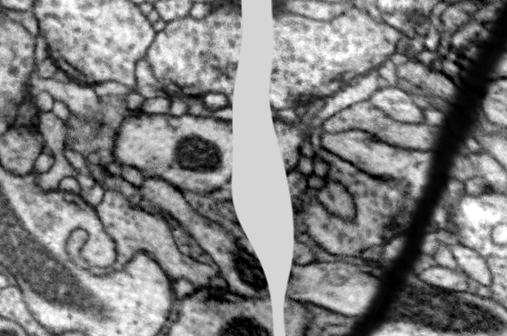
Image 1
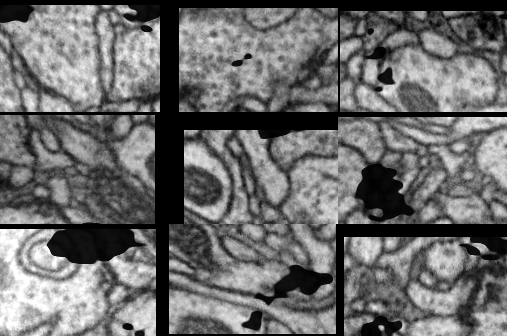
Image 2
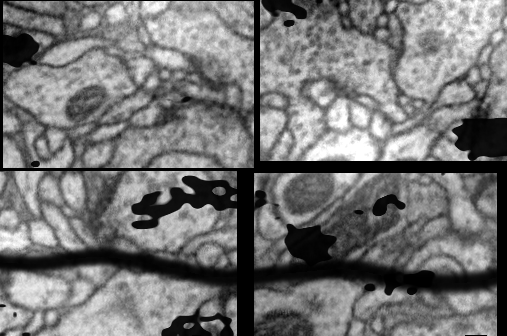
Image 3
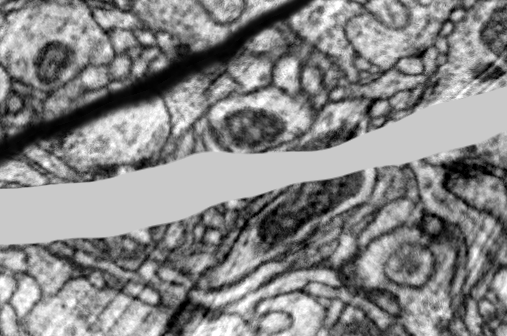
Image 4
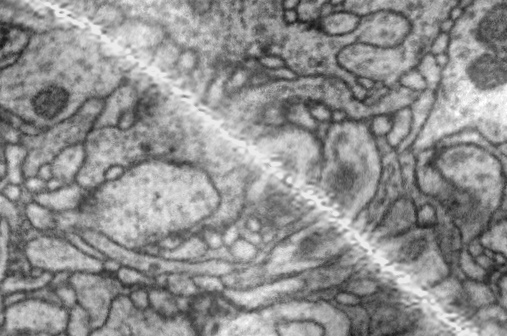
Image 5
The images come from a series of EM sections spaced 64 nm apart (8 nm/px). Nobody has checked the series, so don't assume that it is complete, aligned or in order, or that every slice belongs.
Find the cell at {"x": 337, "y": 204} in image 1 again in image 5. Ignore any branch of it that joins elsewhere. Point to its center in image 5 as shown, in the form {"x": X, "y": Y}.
{"x": 196, "y": 248}

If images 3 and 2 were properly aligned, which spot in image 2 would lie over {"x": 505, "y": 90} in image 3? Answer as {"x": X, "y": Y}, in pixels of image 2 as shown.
{"x": 3, "y": 102}

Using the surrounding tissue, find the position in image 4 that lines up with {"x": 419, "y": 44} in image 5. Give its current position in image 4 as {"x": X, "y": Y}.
{"x": 422, "y": 40}

